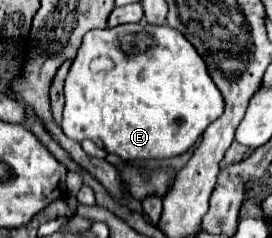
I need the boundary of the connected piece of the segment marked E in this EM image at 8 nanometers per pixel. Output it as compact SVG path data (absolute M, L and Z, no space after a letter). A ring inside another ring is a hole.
M144 20L138 24L122 24L116 28L90 30L84 36L84 42L66 76L64 98L66 104L64 104L62 132L76 142L90 138L98 148L104 148L106 152L120 156L124 162L156 160L156 158L162 160L184 154L224 110L222 96L214 86L212 78L208 76L206 64L202 62L194 46L190 46L190 42L186 42L186 38L182 38L182 34L178 34L176 30L168 26L152 26ZM98 56L110 58L102 62L98 70L108 74L90 72L88 64L92 58Z

